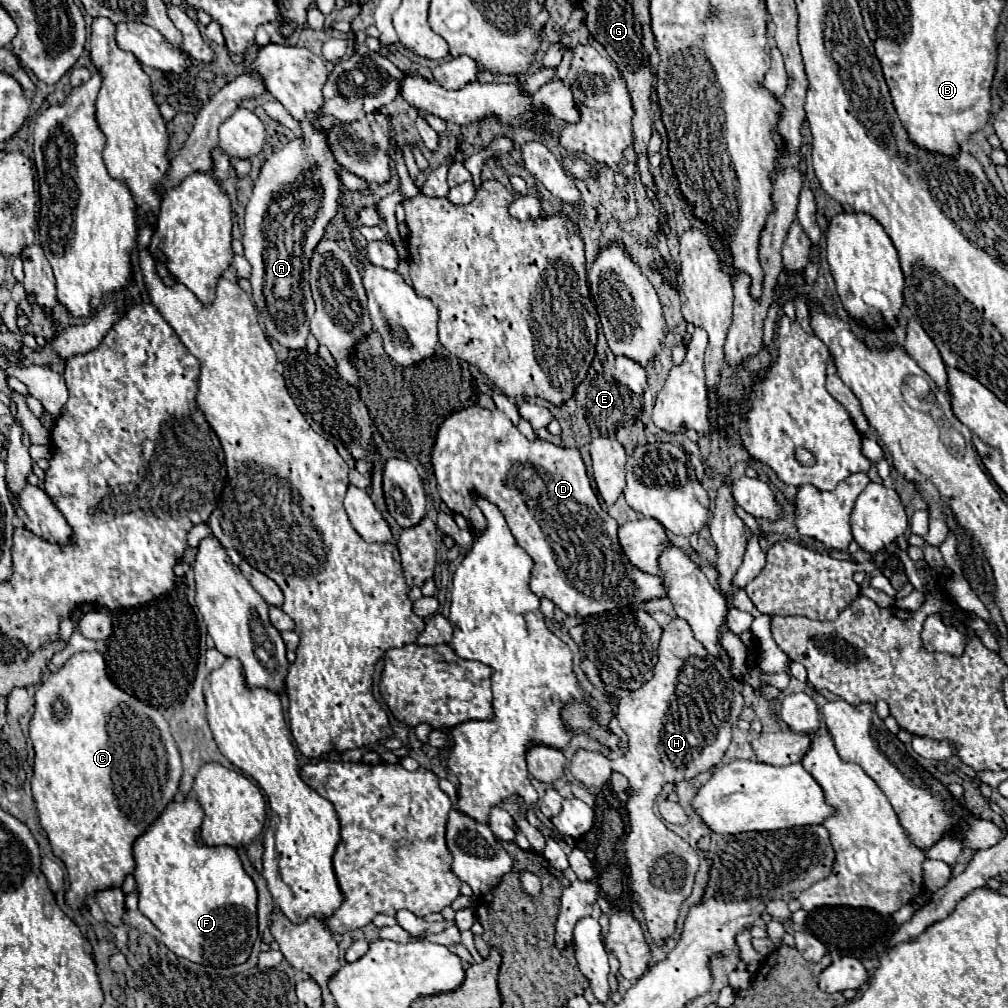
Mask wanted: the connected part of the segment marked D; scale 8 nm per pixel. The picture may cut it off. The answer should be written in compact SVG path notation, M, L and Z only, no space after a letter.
M474 405L452 413L440 425L436 443L432 447L432 467L438 483L436 489L442 501L454 513L468 517L476 533L484 531L486 521L482 511L478 511L478 507L472 503L470 491L476 491L478 495L490 499L502 511L516 543L534 561L530 589L540 599L550 599L566 615L588 617L628 603L648 601L666 595L660 577L642 573L640 569L632 567L624 557L624 551L616 537L618 523L600 507L600 501L590 487L590 479L586 475L586 467L578 449L556 447L544 439L528 441L502 411L490 411Z

